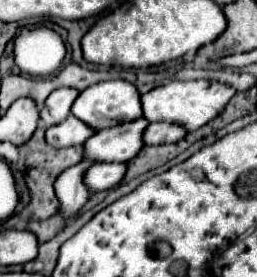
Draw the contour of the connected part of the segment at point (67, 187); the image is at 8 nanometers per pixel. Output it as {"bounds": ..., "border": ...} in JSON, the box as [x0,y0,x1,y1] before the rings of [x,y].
{"bounds":[54,159,90,221],"border":[[[82,159],[80,163],[64,169],[54,183],[56,197],[60,201],[58,213],[68,221],[72,221],[90,199],[90,187],[84,183],[84,173],[90,165],[90,159]]]}

